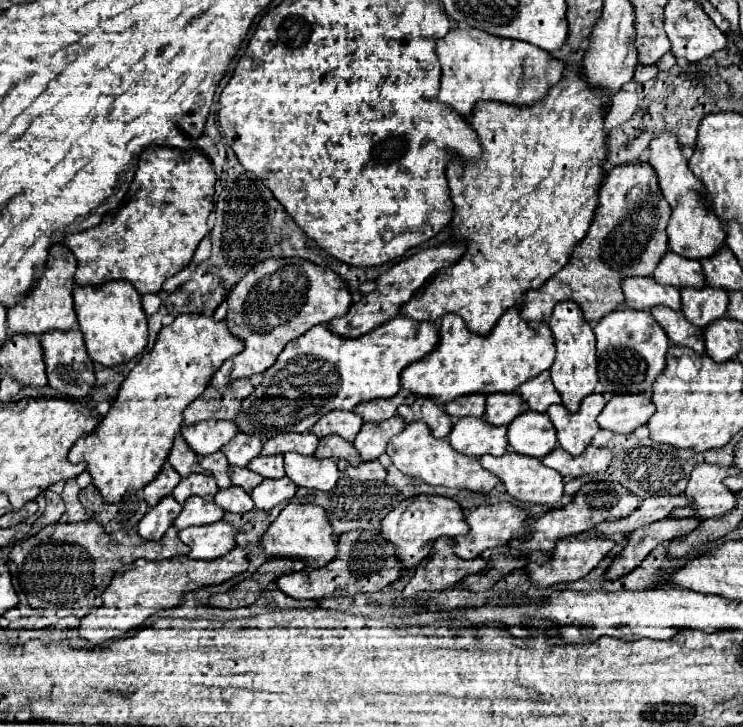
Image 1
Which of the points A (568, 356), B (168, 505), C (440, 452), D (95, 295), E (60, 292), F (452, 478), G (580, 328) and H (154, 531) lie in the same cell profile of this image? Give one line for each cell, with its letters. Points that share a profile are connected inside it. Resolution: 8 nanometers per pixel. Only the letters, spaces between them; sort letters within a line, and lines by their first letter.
A G
B H
C F
D
E

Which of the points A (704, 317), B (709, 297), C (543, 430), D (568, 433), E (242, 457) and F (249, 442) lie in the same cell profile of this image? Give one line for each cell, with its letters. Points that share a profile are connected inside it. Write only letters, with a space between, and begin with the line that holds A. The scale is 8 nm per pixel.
A B
C
D
E F

